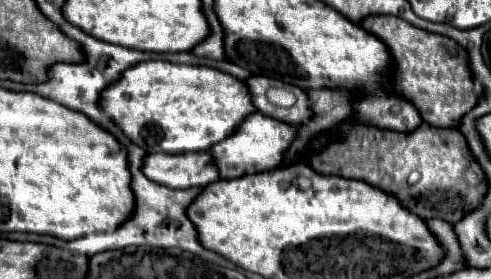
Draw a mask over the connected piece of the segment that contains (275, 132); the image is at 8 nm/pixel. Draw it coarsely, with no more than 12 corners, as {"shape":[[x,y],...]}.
{"shape":[[262,113],[212,147],[220,179],[280,167],[296,137]]}

